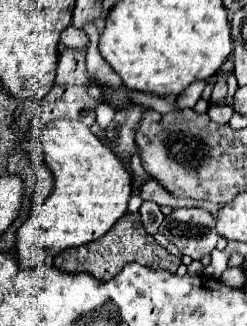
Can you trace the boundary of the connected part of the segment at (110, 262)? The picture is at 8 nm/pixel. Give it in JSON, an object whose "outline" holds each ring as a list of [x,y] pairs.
{"outline":[[[125,214],[105,236],[101,236],[95,242],[89,242],[87,246],[77,246],[71,250],[63,250],[61,254],[55,256],[55,268],[63,272],[87,272],[97,280],[111,280],[117,276],[127,262],[139,262],[141,266],[155,268],[155,270],[167,270],[167,272],[177,272],[181,266],[181,260],[171,256],[165,248],[161,248],[153,236],[149,236],[143,230],[141,216],[139,214]]]}

